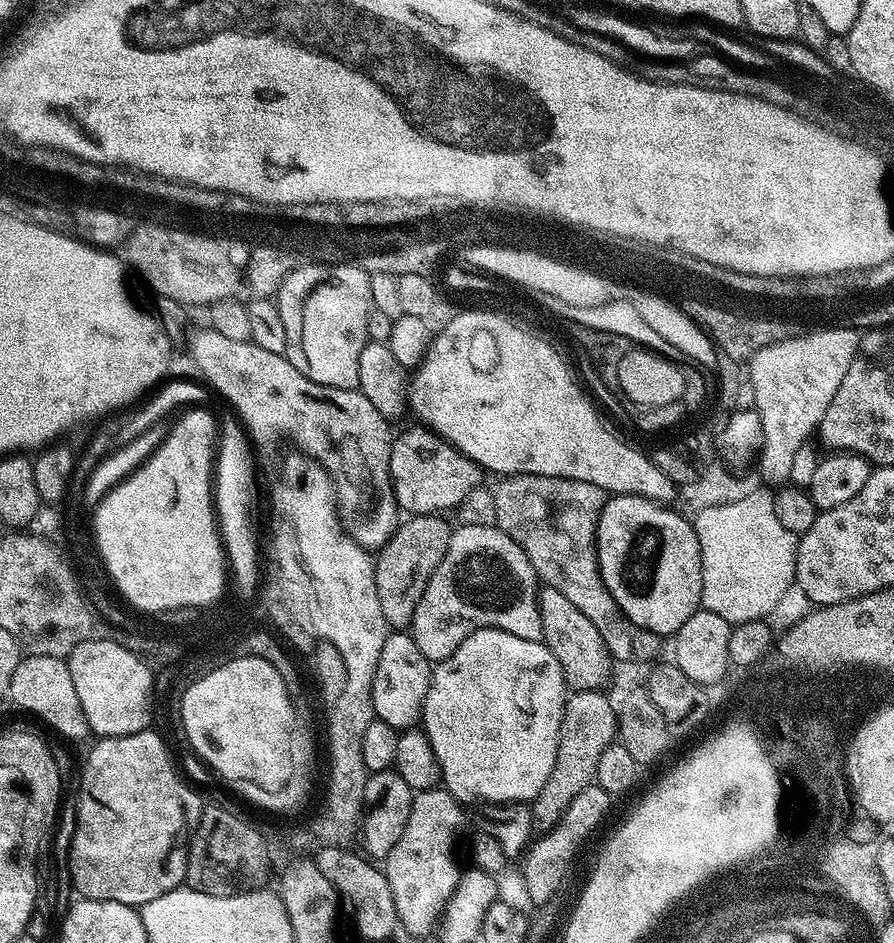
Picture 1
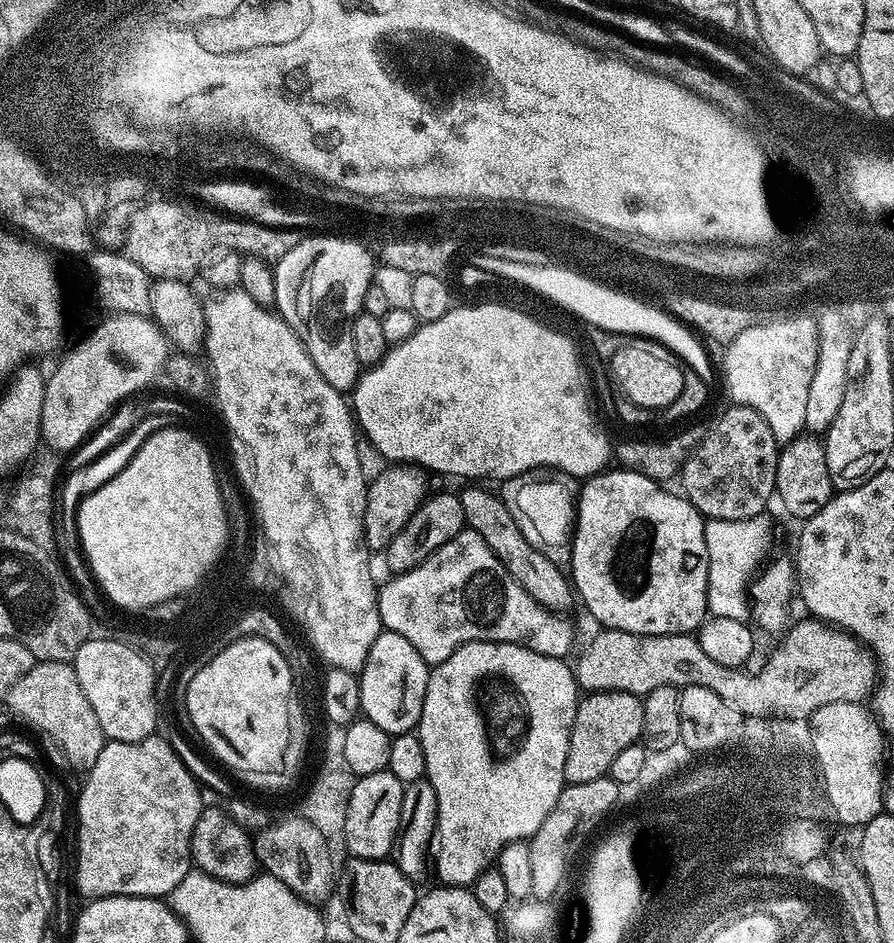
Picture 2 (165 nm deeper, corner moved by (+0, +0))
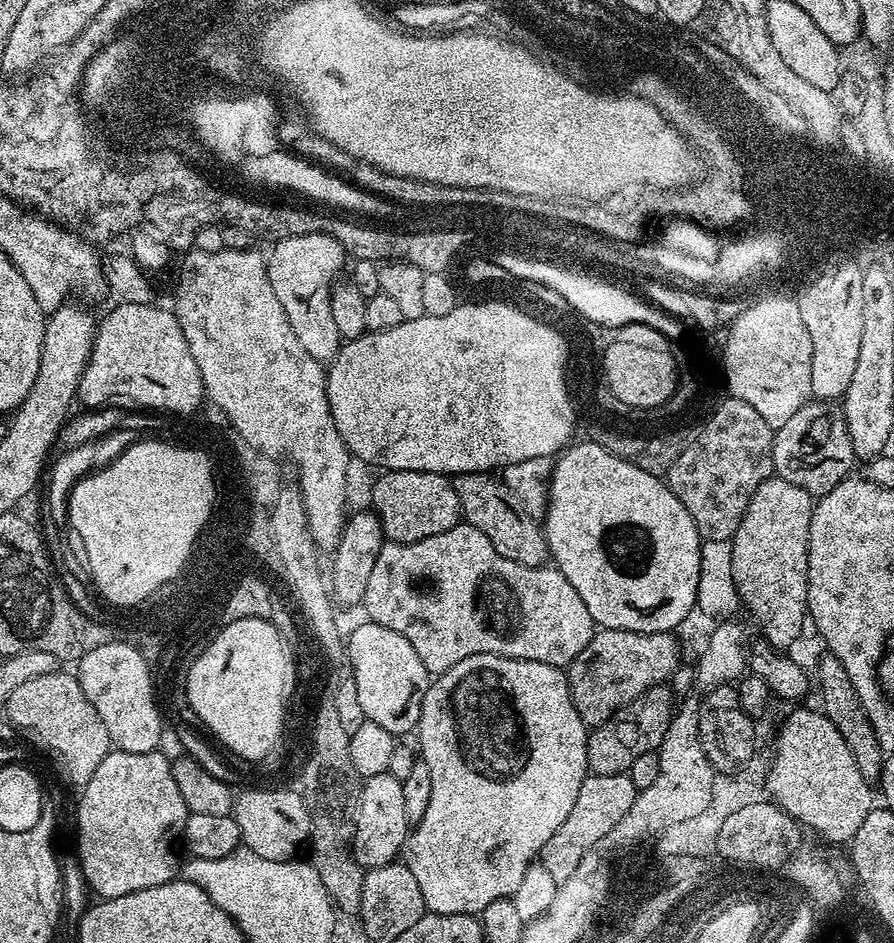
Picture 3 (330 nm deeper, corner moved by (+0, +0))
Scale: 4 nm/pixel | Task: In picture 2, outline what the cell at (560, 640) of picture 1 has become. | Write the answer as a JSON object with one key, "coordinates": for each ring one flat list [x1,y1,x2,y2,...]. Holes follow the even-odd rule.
{"coordinates":[[468,486,465,492,459,493,465,525,471,531,478,533,482,542,490,546,490,550,494,550,502,566,506,566,509,574,520,583,522,590,526,590,526,594,530,594,530,598,534,598,534,602,549,608,551,612,567,613,566,610,571,606,572,600,574,604,574,585,566,575,565,569,550,562,545,554,539,553,522,536,521,530,518,530,518,522,514,522,510,510,499,495,495,491,487,492,484,488,487,487]]}

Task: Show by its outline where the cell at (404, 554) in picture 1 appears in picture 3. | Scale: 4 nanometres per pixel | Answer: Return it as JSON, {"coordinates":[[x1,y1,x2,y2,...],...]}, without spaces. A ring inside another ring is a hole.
{"coordinates":[[384,470,379,475,372,488,371,507,380,517,380,528,391,543,422,542,422,538,446,534,446,530,461,523,460,499,449,477,418,470]]}

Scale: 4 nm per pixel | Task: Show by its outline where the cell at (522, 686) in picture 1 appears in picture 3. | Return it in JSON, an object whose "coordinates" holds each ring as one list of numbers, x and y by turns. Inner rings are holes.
{"coordinates":[[474,654,470,658,462,658,462,662,458,662,454,666,450,666,450,670,439,673,429,683,424,701,422,702,422,710,420,711,420,723,418,725,418,733,420,732,420,748,418,744,418,752,422,757,422,763,430,770,430,802,426,806,426,814,422,814,420,821,409,831,408,841,402,849,402,862,405,864,412,874,414,874,415,881,418,882,418,887,422,890,422,900,425,903,427,911,438,915,470,915,476,916,486,906,490,906,490,902,498,902,498,898,512,898,517,890,519,884,522,882,524,871,530,864,539,857,541,850,549,841,550,836,554,834,562,822,566,821,566,816,570,810,574,810,574,801,578,799,578,790,582,790,582,782,588,775,588,734,589,727,582,722,582,718,578,714,578,710,574,710,574,702,570,698,570,686,568,685,568,673,564,668,555,668,546,662,530,662,529,660,519,660,518,658,506,658,505,656,495,656,494,654]]}

